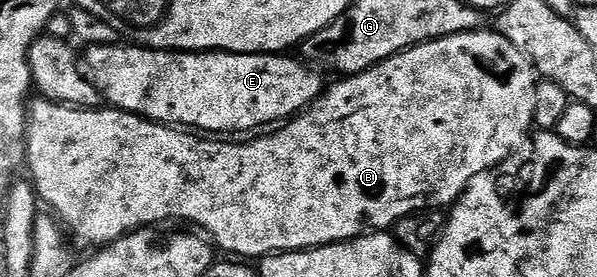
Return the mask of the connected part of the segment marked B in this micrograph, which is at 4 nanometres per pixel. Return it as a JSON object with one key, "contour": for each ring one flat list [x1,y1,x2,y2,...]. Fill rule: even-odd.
{"contour":[[486,29,469,30,463,34,453,34,425,42,410,50,393,54,375,66,360,71,359,74,343,77,338,80,342,82,336,83,331,90,329,87,321,98,307,106,301,114,279,125,270,132,275,134,270,134,267,138,254,136,249,140,215,140,213,137,199,136,182,128,149,122,138,114,129,114,123,110,67,106,38,96,29,103,26,120,25,165,28,170,30,166,28,178,33,183,34,193,40,199,41,205,61,223,65,233,75,243,78,241,82,246,94,246,93,248,108,246,134,230,157,227,157,222,191,222,192,225,199,226,194,227,199,231,207,230,202,232,208,235,209,241,221,253,222,250,226,253,223,255,233,256,238,260,261,260,268,254,285,254,287,250,315,250,317,246,347,242,349,238,360,238,363,234,386,232,402,218,421,215,424,210,445,211,453,206,473,178,480,176,485,170,502,165,515,150,521,150,531,137,539,75,531,66,529,58,525,58,503,34]]}

